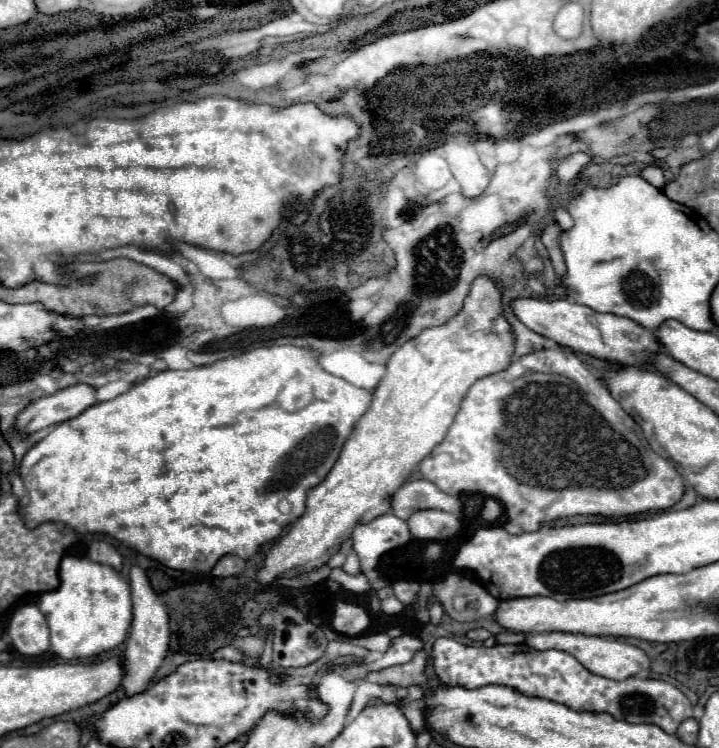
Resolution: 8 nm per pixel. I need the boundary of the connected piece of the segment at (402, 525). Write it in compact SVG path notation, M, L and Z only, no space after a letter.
M387 513L369 523L359 523L353 529L351 539L353 539L353 551L359 555L361 569L371 581L371 587L381 589L385 585L379 585L381 577L375 573L379 557L395 547L405 545L411 539L411 533L403 519L395 517L393 513Z

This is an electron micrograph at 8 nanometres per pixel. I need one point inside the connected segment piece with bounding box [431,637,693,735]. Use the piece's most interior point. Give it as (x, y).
(555, 675)

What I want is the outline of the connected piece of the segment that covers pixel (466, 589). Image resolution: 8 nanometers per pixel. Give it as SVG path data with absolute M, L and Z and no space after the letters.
M449 573L433 583L433 595L455 621L477 621L495 613L499 601L479 583Z

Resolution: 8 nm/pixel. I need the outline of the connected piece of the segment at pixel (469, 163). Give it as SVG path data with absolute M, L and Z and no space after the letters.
M455 119L445 127L447 139L443 145L445 159L451 167L453 177L461 185L461 193L467 199L479 197L487 185L489 185L489 175L483 163L479 161L473 141L469 135L465 135L467 121Z

